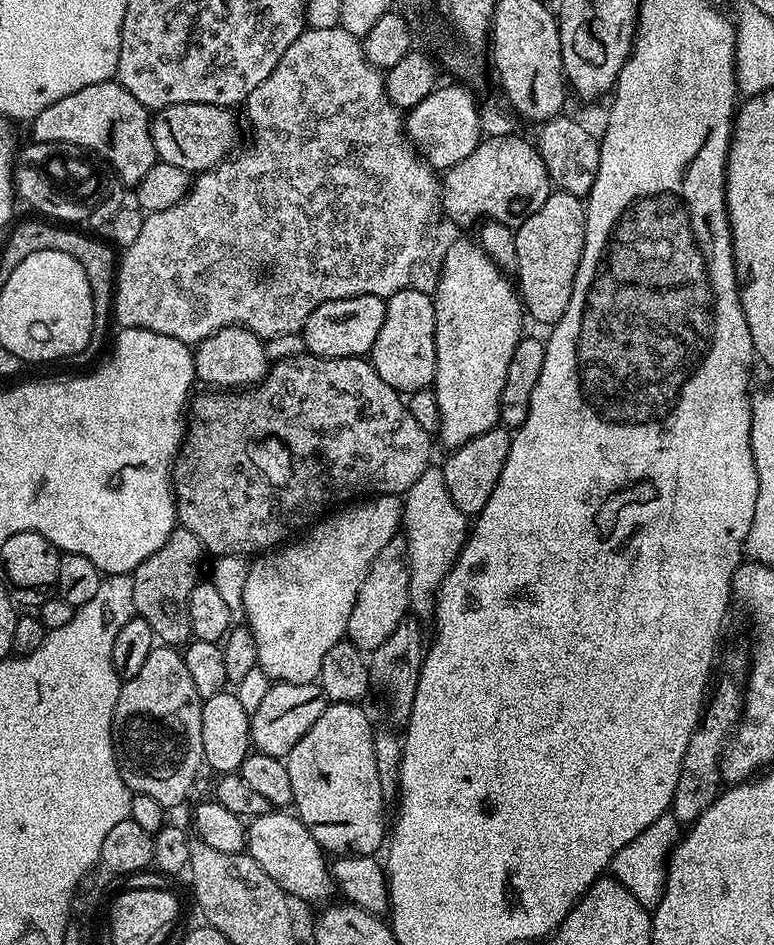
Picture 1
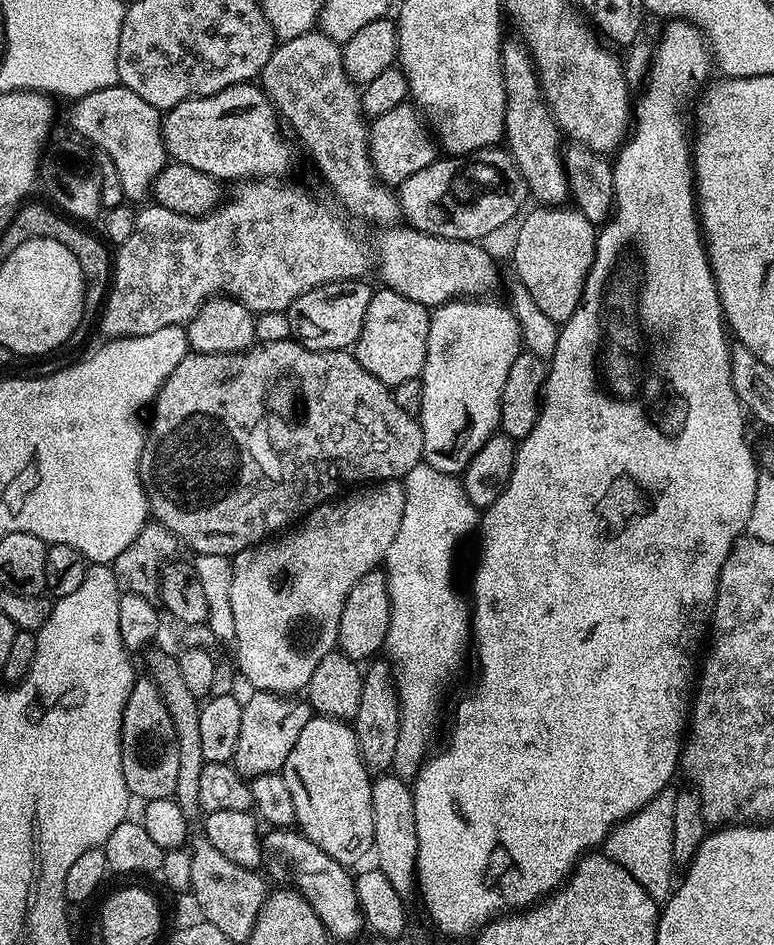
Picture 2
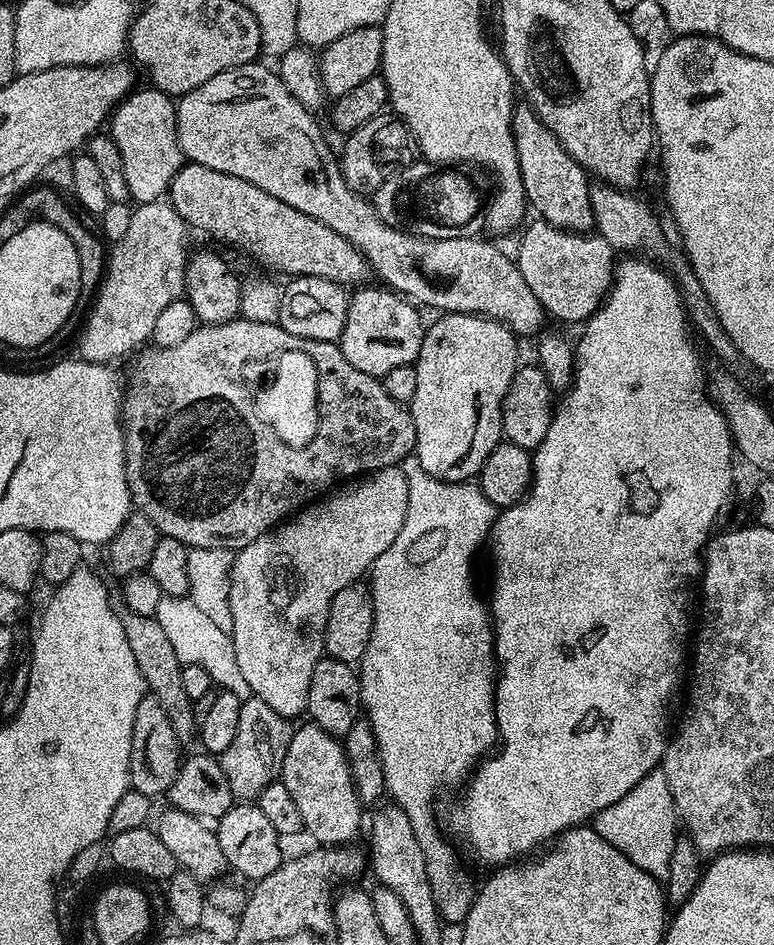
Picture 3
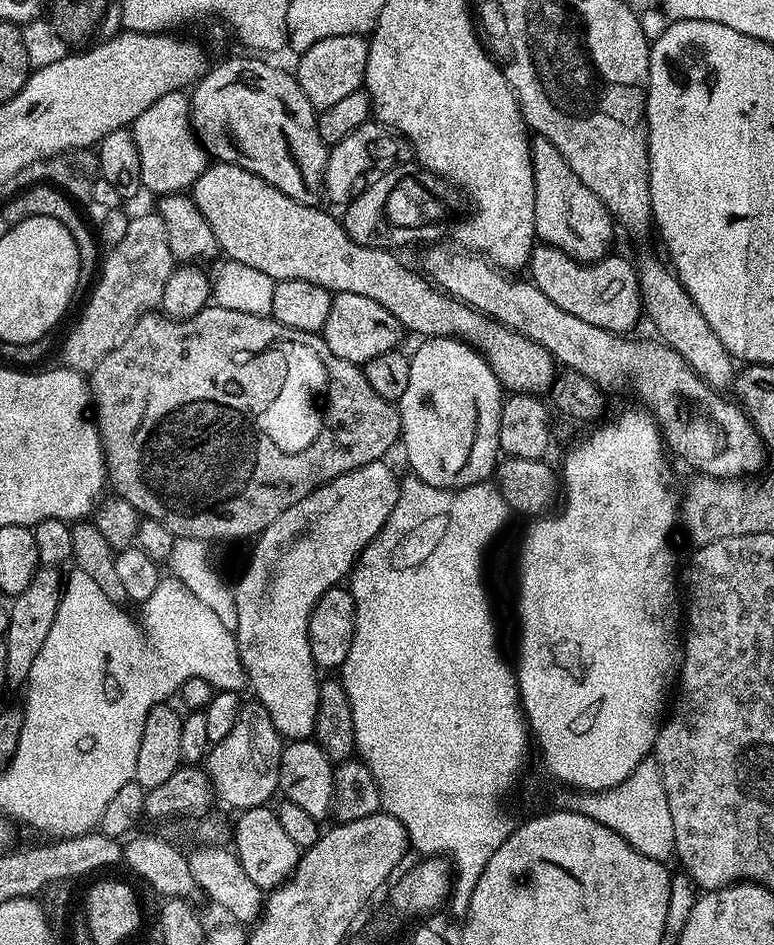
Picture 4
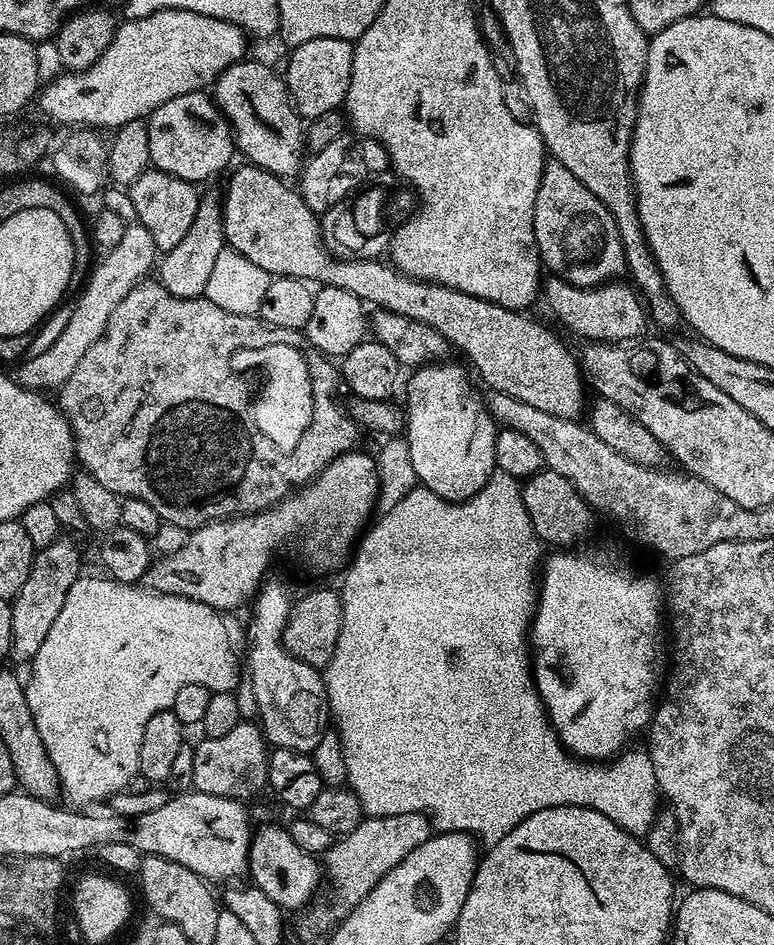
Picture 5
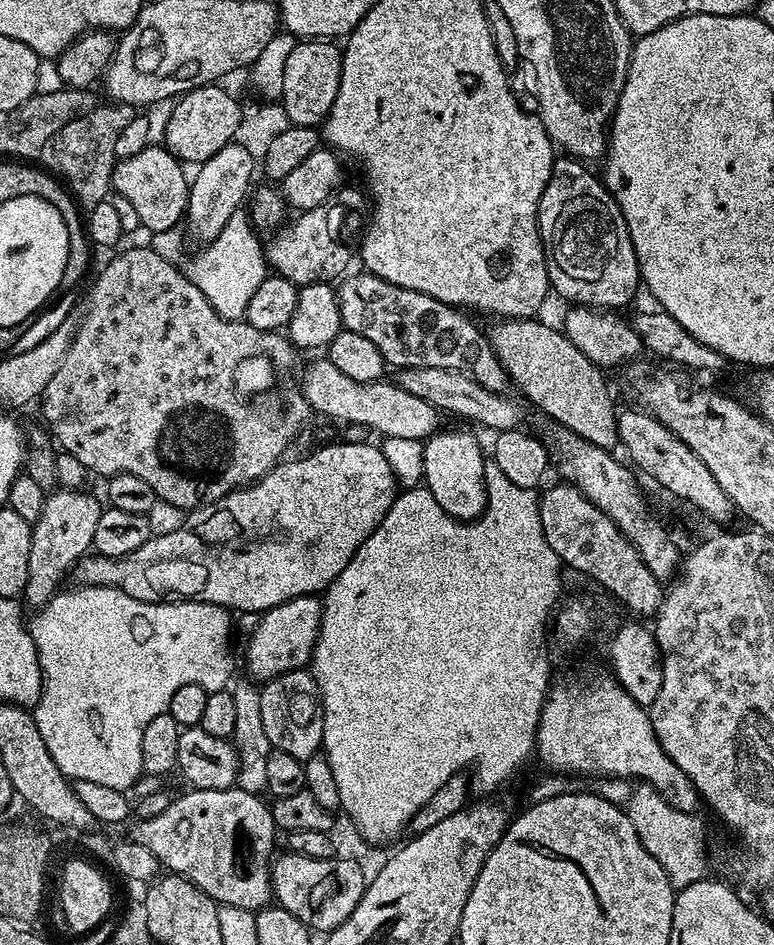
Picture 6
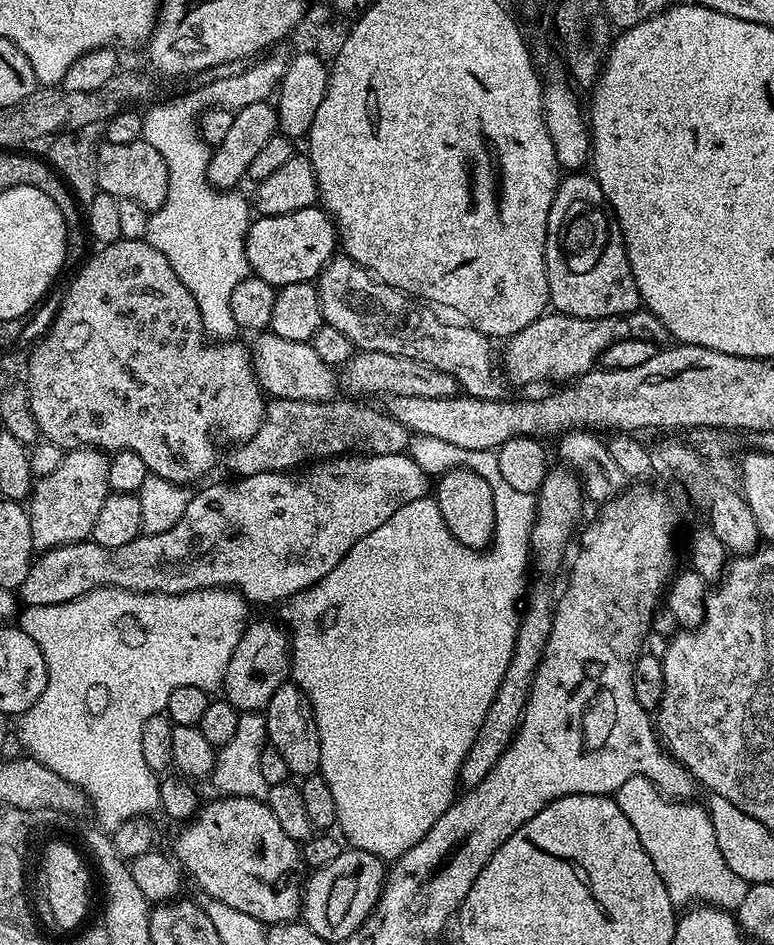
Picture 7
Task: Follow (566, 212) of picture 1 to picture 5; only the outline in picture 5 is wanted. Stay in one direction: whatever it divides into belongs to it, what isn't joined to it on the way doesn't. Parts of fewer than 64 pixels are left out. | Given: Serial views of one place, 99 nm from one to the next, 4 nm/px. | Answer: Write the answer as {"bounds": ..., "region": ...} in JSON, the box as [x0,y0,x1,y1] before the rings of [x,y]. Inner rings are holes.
{"bounds":[542,278,650,344],"region":[[[548,278],[542,284],[543,299],[548,299],[548,308],[573,332],[576,336],[581,336],[581,341],[595,342],[598,344],[626,344],[635,342],[645,335],[644,327],[649,327],[650,316],[642,303],[635,287],[631,283],[609,282],[600,284],[596,288],[579,288],[570,282],[559,278]]]}

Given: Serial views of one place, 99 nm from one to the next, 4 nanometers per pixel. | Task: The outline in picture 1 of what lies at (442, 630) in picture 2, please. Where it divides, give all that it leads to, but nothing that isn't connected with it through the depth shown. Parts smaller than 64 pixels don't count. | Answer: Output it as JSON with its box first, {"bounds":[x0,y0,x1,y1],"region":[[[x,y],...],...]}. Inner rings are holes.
{"bounds":[402,467,469,618],"region":[[[439,467],[427,468],[422,478],[418,478],[418,482],[414,482],[414,486],[403,493],[402,535],[408,541],[408,598],[411,611],[417,617],[424,618],[427,612],[429,615],[433,611],[440,584],[464,549],[469,531],[469,517],[458,510],[458,506],[454,506],[454,498],[450,498],[450,490],[446,490],[446,478]]]}

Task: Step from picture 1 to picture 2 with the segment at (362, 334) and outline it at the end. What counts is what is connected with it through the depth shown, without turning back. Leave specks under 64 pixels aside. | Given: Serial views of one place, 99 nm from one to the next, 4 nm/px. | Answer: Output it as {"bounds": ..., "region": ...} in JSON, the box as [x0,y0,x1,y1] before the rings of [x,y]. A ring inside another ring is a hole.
{"bounds":[287,279,373,352],"region":[[[363,279],[339,280],[320,284],[314,290],[302,294],[287,310],[292,327],[292,336],[302,346],[315,352],[342,352],[355,345],[358,334],[362,334],[362,322],[366,322],[366,306],[370,306],[373,285],[364,284]]]}

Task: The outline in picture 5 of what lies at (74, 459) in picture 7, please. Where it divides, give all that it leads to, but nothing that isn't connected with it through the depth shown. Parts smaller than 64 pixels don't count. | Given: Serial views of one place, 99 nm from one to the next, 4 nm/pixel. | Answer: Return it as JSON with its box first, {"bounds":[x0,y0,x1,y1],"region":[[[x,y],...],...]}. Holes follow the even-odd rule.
{"bounds":[10,538,81,666],"region":[[[61,538],[50,546],[39,549],[32,562],[30,578],[22,585],[22,590],[15,600],[11,601],[12,617],[10,618],[11,659],[16,659],[24,666],[31,665],[33,658],[42,650],[42,642],[46,642],[46,634],[50,634],[50,626],[58,619],[62,605],[66,602],[66,594],[70,594],[70,586],[81,579],[80,548],[72,540]]]}

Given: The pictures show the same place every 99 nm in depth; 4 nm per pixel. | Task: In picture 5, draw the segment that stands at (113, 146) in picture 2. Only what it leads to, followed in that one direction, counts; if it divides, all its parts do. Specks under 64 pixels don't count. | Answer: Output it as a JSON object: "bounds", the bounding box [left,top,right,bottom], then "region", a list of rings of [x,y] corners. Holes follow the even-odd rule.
{"bounds":[146,91,233,182],"region":[[[207,91],[170,98],[170,102],[162,102],[162,106],[155,108],[146,121],[149,130],[149,158],[153,168],[183,180],[201,182],[218,175],[224,167],[227,169],[233,163],[232,127]]]}

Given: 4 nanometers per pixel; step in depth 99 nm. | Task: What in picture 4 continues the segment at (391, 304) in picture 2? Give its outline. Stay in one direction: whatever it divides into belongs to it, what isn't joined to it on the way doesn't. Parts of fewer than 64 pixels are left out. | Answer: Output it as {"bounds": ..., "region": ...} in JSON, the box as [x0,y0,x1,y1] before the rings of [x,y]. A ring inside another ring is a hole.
{"bounds":[322,292,406,366],"region":[[[338,292],[333,295],[330,314],[326,314],[326,322],[322,329],[322,338],[326,346],[338,358],[357,366],[370,362],[370,358],[378,358],[378,354],[395,352],[401,347],[400,335],[405,335],[406,329],[400,325],[398,318],[386,310],[386,306],[378,306],[374,298],[366,298],[362,294],[346,294]]]}

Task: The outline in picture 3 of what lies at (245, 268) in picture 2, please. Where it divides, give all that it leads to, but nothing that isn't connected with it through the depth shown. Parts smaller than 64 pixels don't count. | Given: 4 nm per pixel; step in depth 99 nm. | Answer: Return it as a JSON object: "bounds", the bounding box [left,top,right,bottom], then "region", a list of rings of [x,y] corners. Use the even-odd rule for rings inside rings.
{"bounds":[79,199,190,365],"region":[[[158,199],[149,204],[136,204],[133,207],[130,227],[126,229],[126,234],[111,245],[104,279],[87,313],[89,316],[84,324],[84,333],[80,336],[79,359],[88,360],[91,364],[111,365],[116,362],[112,360],[120,360],[128,355],[131,357],[137,349],[153,339],[156,323],[162,312],[166,310],[166,306],[170,306],[170,302],[181,299],[185,295],[184,275],[190,259],[188,235],[190,235],[188,225],[173,210],[171,203]]]}

